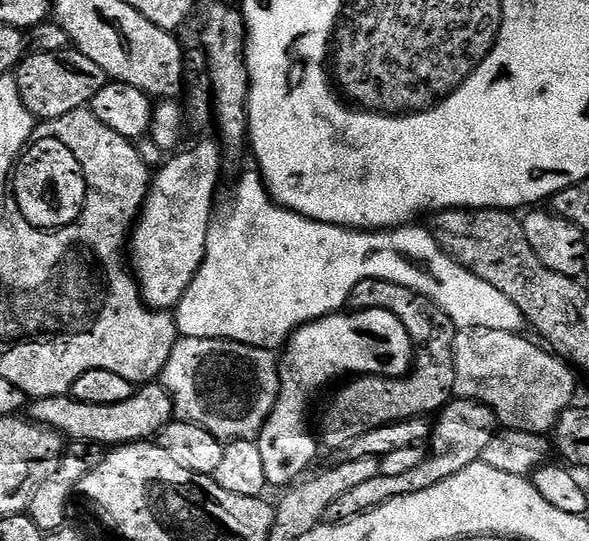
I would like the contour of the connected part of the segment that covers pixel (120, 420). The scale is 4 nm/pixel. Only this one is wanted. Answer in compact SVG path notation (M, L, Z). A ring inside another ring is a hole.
M163 384L141 385L123 403L82 403L70 395L62 397L37 397L31 402L31 420L46 429L53 429L69 442L93 441L103 447L129 445L135 441L150 441L172 420L171 395ZM72 440L72 441L71 441Z

